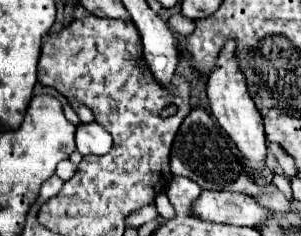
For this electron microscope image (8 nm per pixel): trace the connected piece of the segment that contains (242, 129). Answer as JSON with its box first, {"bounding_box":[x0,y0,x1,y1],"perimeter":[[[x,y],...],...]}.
{"bounding_box":[207,40,267,180],"perimeter":[[[233,40],[225,44],[225,48],[221,50],[221,56],[215,64],[215,70],[209,76],[207,82],[207,96],[209,96],[209,106],[213,116],[217,118],[219,126],[229,134],[229,138],[235,142],[237,150],[243,154],[245,164],[249,168],[249,174],[257,180],[261,176],[261,170],[265,168],[265,156],[267,156],[267,148],[265,148],[265,132],[263,132],[263,120],[261,114],[257,112],[249,92],[247,92],[247,84],[245,78],[241,76],[241,70],[237,68],[237,62],[233,60]]]}

